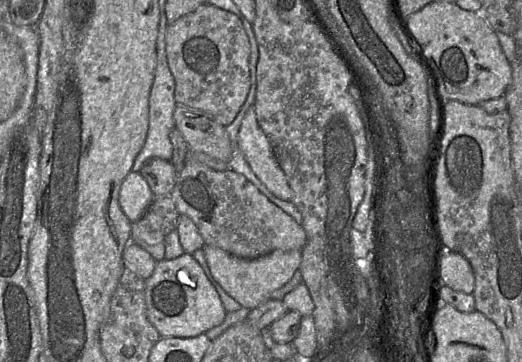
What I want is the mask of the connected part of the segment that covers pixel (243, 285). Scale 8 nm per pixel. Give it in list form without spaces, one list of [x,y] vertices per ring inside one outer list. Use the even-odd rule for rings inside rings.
[[[205,245],[203,249],[215,280],[242,307],[250,310],[271,299],[274,291],[291,280],[302,261],[302,250],[285,251],[278,249],[263,257],[249,260],[239,258],[211,245]]]

